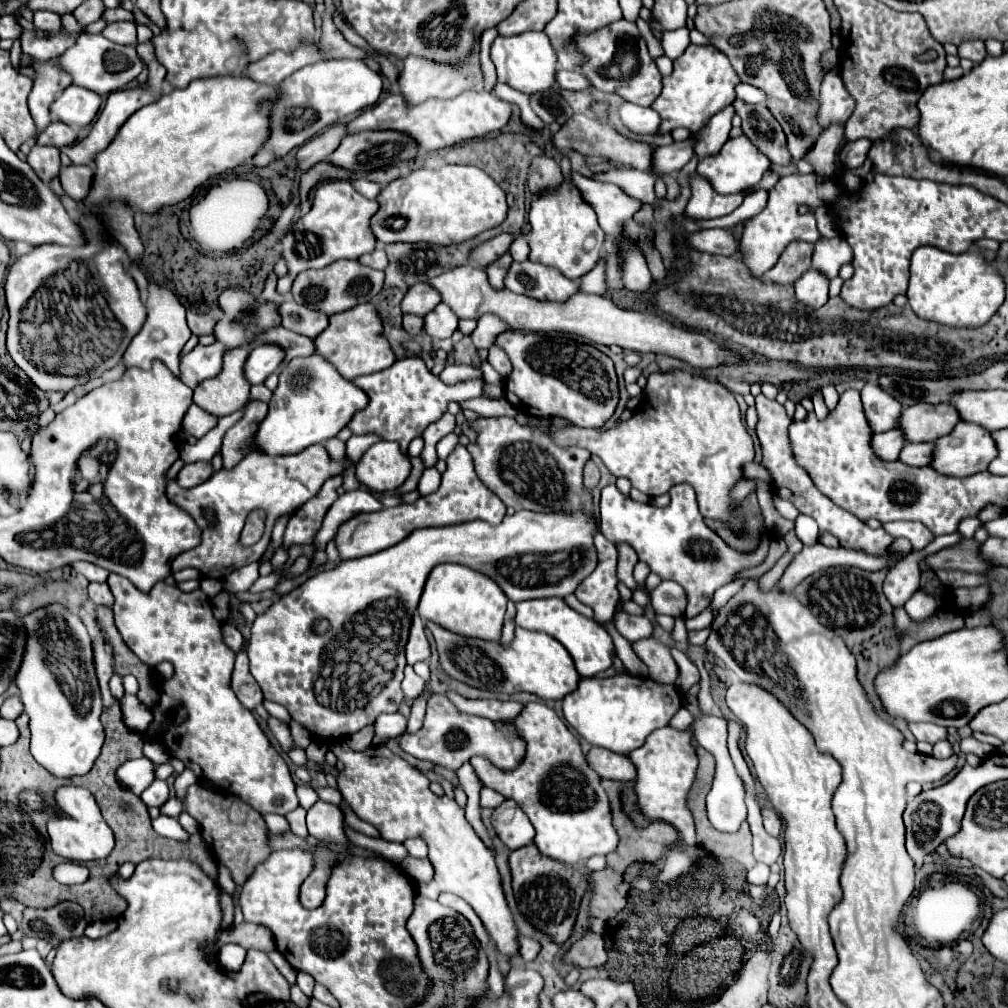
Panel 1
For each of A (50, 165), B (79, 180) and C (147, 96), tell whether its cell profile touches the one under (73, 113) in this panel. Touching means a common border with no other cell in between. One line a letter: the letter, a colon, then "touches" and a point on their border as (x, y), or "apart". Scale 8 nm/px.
A: apart
B: apart
C: touches (98, 112)

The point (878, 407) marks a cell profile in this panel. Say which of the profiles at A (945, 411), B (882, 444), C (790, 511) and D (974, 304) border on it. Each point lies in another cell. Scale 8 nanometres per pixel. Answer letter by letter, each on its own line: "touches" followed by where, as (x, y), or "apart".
A: touches (899, 417)
B: touches (886, 430)
C: apart
D: apart

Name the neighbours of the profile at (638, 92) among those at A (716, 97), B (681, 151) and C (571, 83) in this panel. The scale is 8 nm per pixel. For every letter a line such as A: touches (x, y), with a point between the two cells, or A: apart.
A: touches (660, 91)
B: apart
C: touches (585, 76)

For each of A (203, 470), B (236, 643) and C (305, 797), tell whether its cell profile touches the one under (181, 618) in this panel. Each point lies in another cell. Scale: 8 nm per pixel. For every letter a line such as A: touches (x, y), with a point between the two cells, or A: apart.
A: apart
B: touches (223, 641)
C: touches (297, 796)

